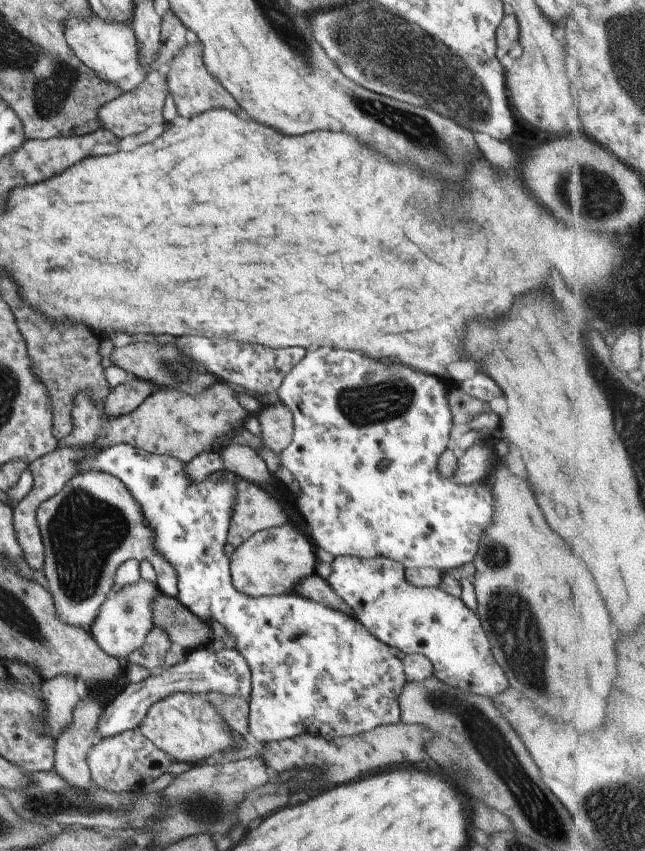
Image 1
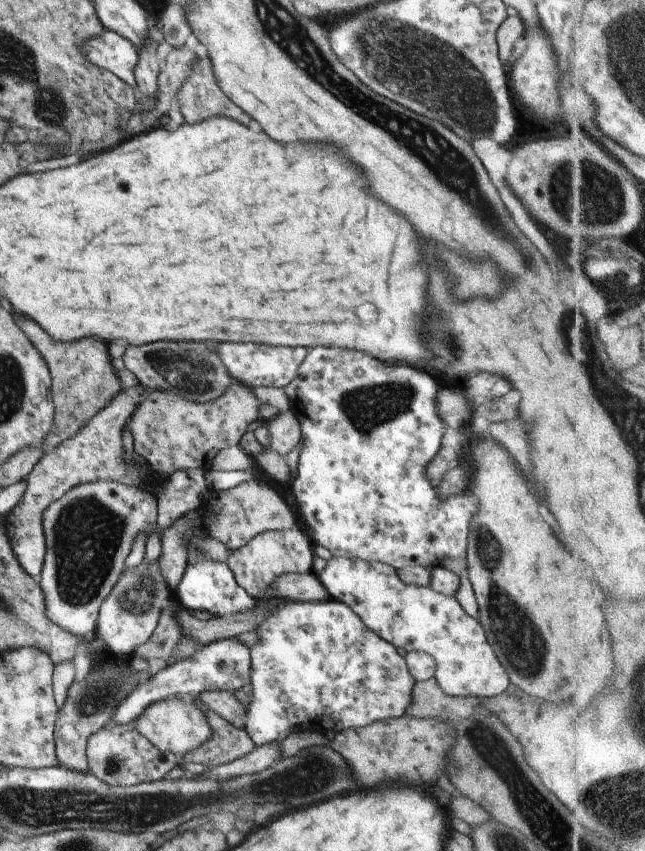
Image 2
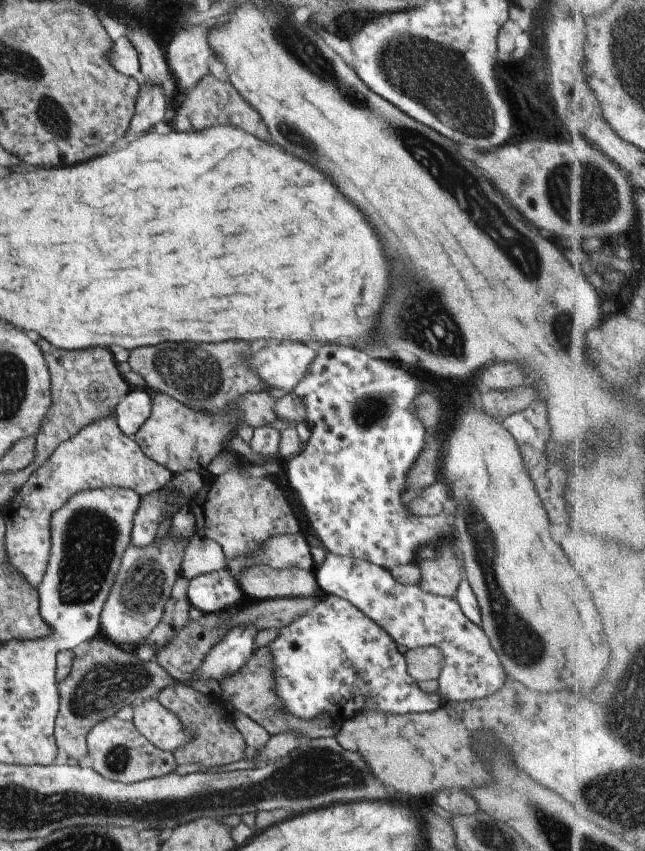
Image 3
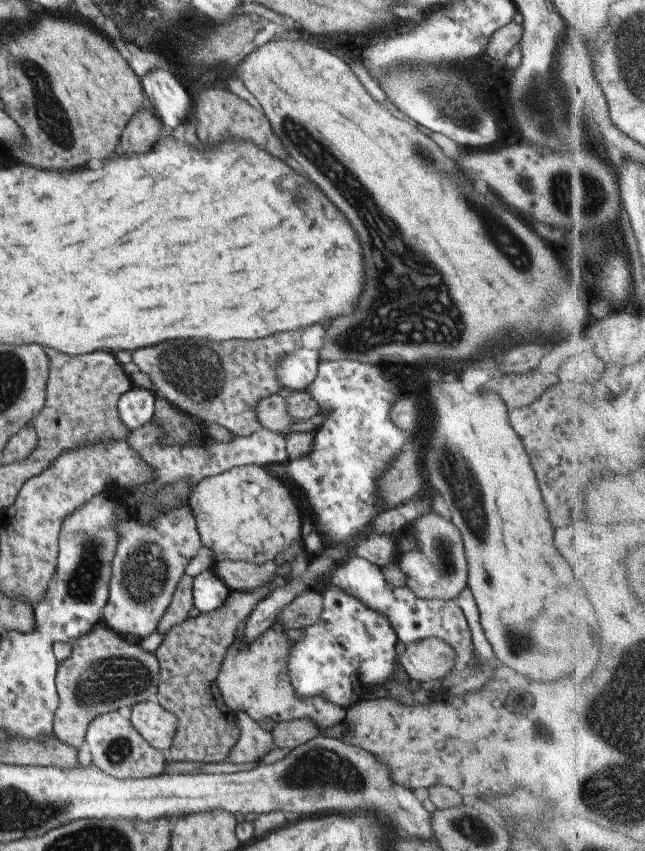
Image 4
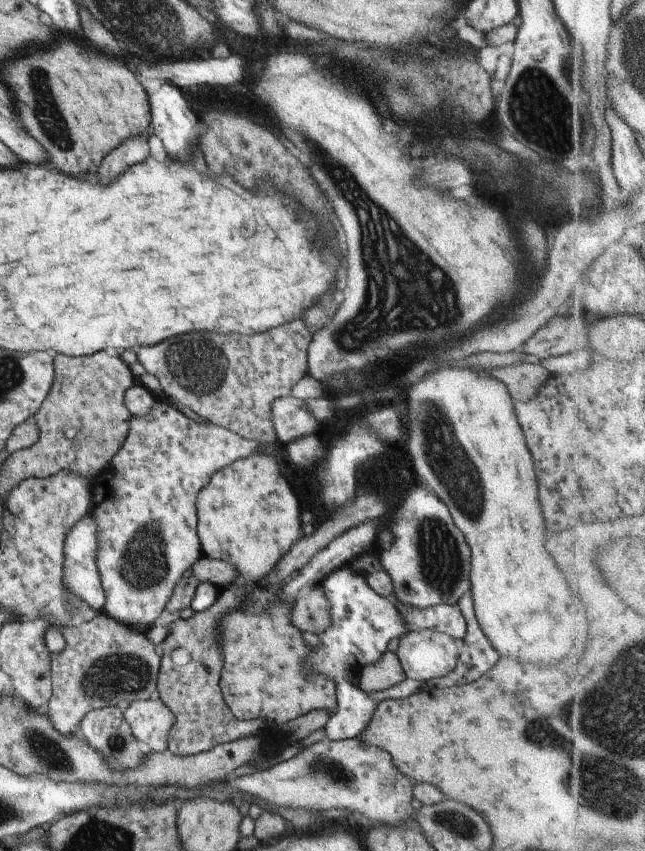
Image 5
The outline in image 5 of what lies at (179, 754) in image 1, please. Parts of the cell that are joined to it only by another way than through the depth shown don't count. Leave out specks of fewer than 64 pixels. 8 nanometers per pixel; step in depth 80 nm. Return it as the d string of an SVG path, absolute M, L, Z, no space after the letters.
M158 698L132 700L124 710L124 719L135 740L146 744L151 751L161 752L166 749L167 733L173 724L172 712Z

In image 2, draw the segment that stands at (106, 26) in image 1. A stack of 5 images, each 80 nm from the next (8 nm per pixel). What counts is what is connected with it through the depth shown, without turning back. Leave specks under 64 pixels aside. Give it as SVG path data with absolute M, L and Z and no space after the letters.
M102 28L97 37L83 44L83 52L95 66L112 72L135 90L134 68L138 52L126 38Z

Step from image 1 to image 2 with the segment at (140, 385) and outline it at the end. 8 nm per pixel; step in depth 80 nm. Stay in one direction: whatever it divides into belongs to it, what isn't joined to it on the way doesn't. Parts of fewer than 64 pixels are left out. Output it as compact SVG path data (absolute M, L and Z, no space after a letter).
M141 386L122 388L105 408L94 414L71 438L62 440L53 450L42 454L25 477L26 487L22 497L3 516L4 533L19 566L35 583L39 582L45 554L41 522L44 508L63 496L70 488L81 483L108 480L137 487L137 481L143 481L144 477L148 476L147 471L136 471L131 463L124 463L124 460L120 459L124 452L120 437L122 429L143 394Z

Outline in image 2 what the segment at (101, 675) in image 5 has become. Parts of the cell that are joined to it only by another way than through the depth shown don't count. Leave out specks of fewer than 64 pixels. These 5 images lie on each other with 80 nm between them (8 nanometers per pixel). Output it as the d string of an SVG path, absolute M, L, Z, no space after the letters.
M105 653L106 659L91 663L83 680L74 680L66 692L66 699L56 714L54 722L54 753L58 764L68 768L68 771L84 773L88 771L86 763L86 740L97 729L109 724L115 708L140 683L154 673L153 666L149 673L133 670L129 661L117 661L115 656Z

